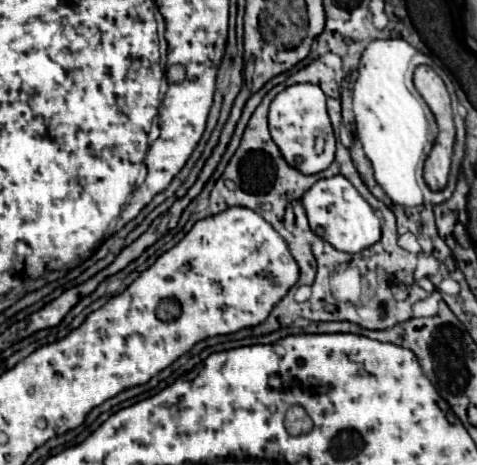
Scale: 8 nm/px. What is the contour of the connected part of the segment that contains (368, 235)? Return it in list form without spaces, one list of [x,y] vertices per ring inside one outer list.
[[[343,176],[318,180],[309,188],[309,192],[305,192],[303,208],[307,212],[311,230],[341,252],[357,254],[357,252],[373,246],[381,238],[381,218],[361,198],[361,194],[355,190],[355,186]]]

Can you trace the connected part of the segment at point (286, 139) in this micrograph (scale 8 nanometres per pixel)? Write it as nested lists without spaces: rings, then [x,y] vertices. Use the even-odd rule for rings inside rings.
[[[295,84],[279,92],[273,98],[269,108],[269,130],[271,130],[273,142],[283,152],[283,158],[285,158],[285,152],[289,152],[289,148],[311,146],[311,142],[319,140],[319,136],[321,136],[321,142],[335,142],[329,114],[325,108],[323,90],[315,84]]]

